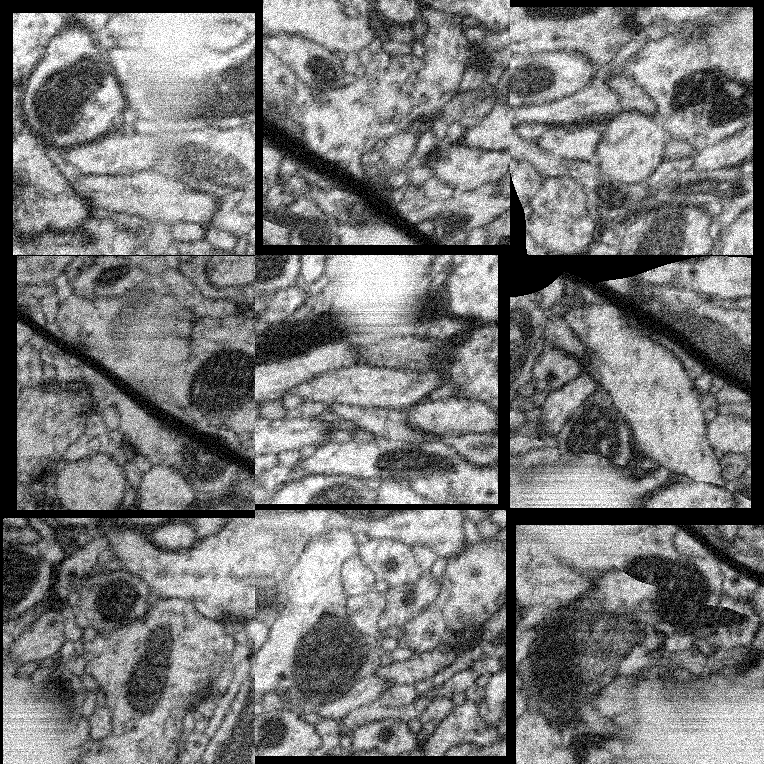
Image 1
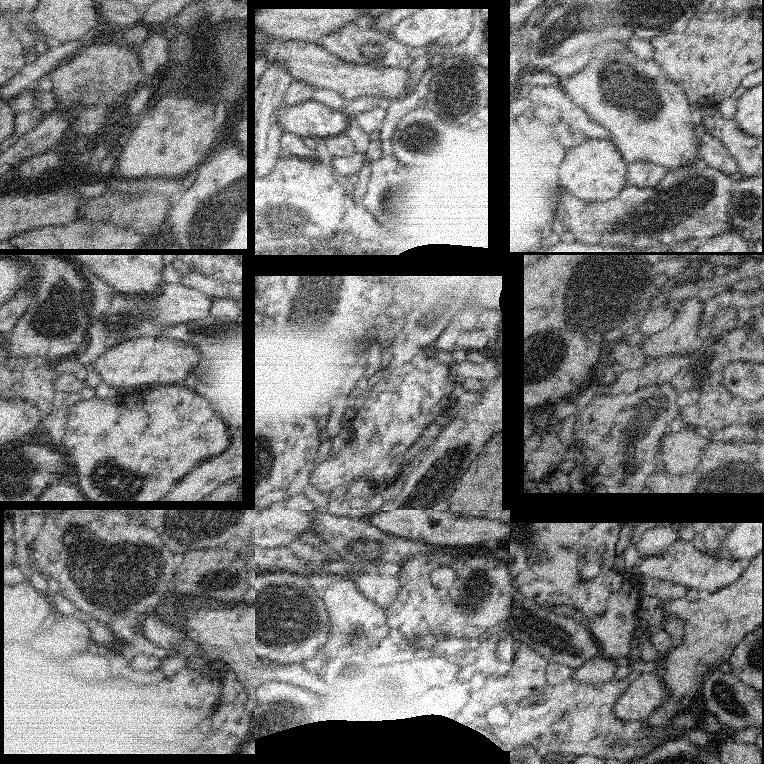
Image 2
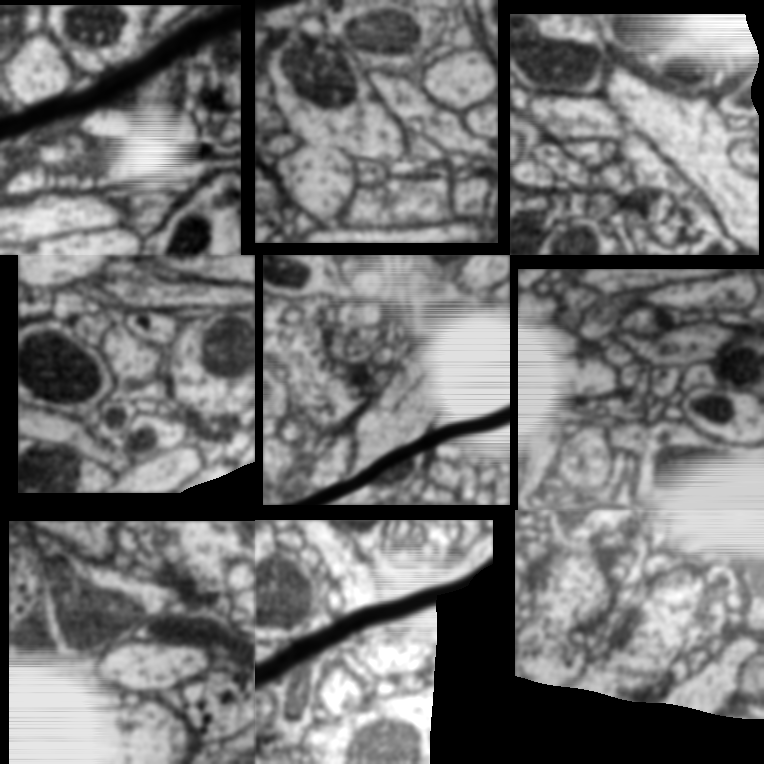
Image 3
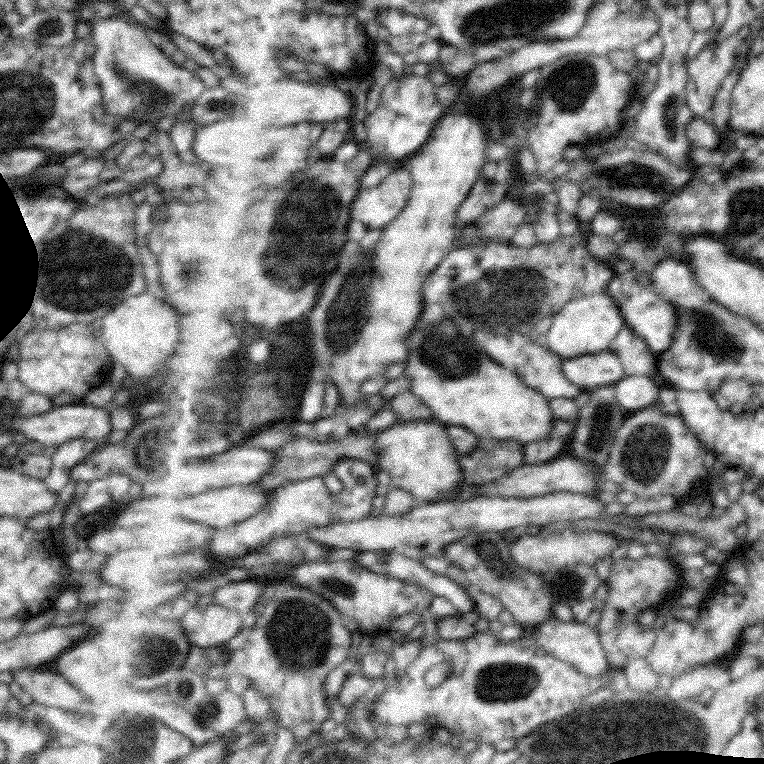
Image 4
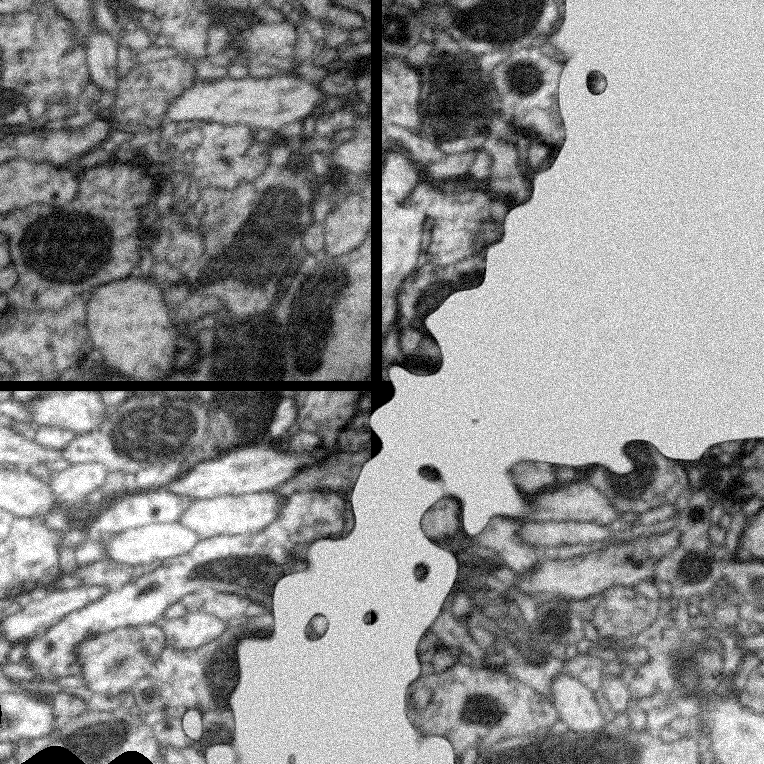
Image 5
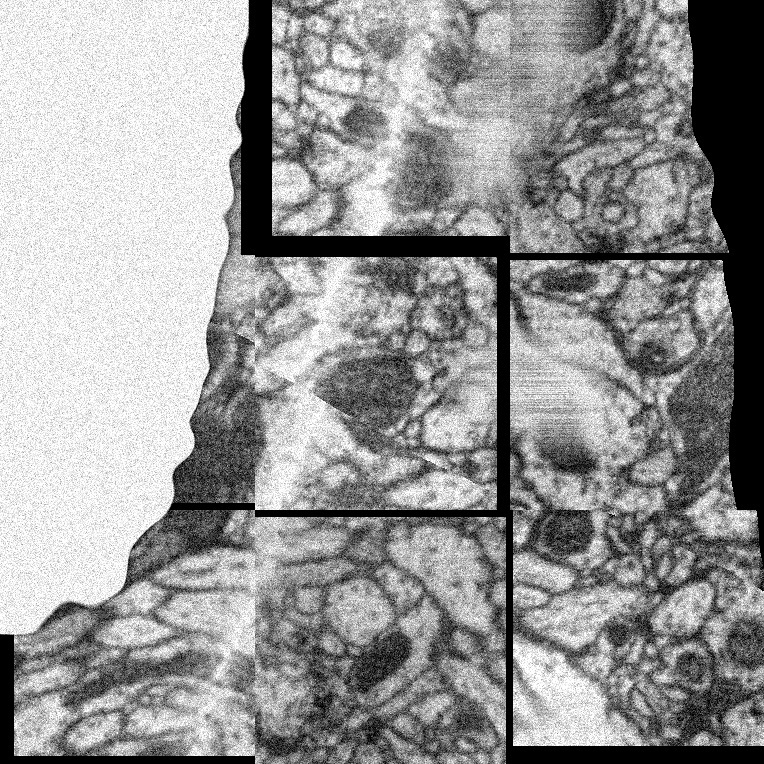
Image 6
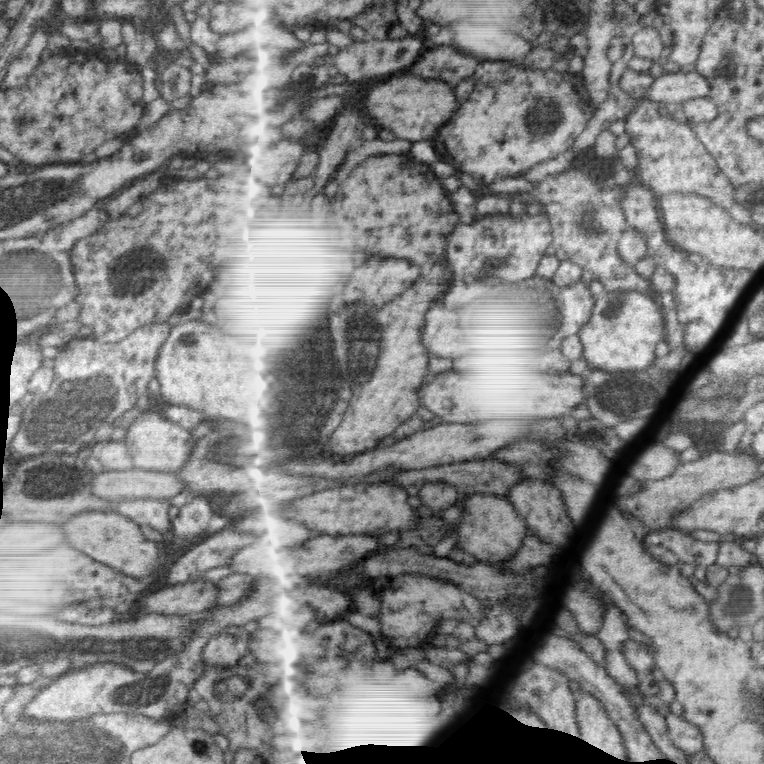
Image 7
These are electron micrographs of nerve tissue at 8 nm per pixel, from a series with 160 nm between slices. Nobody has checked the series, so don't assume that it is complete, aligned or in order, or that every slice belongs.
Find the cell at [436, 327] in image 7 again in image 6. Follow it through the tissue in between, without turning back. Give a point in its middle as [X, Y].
[377, 472]

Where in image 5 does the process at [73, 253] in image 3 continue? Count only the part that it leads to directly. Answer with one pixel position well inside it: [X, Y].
[219, 516]

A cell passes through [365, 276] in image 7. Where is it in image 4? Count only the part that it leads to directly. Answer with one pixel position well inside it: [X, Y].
[376, 207]

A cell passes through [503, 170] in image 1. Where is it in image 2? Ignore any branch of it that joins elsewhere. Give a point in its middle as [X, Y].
[683, 565]

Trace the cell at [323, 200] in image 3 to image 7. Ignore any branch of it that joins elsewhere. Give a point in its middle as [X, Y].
[493, 529]

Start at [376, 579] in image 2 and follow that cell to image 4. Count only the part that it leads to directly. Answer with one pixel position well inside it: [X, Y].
[240, 597]

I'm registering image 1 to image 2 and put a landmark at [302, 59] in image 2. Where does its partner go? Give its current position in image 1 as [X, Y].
[161, 191]

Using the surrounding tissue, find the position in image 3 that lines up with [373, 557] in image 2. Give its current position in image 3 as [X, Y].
[130, 299]

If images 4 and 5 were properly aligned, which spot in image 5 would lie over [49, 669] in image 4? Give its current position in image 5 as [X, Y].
[19, 649]

